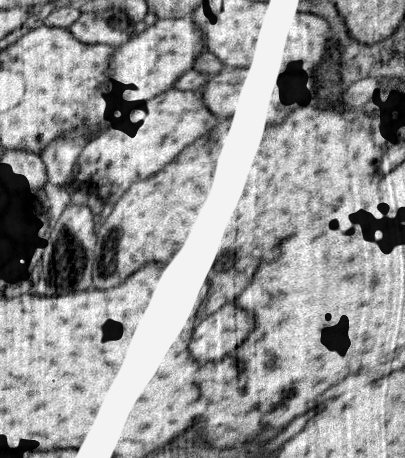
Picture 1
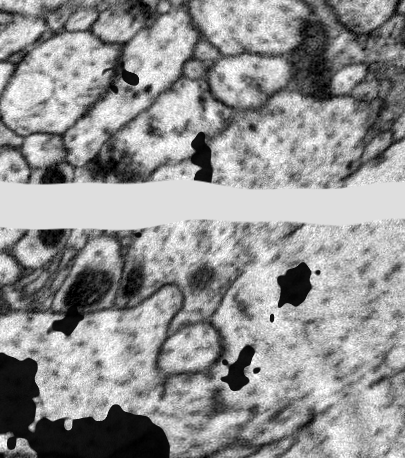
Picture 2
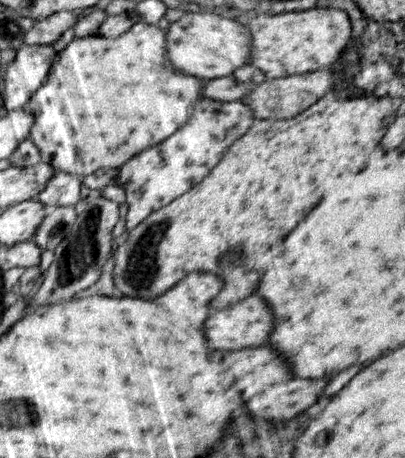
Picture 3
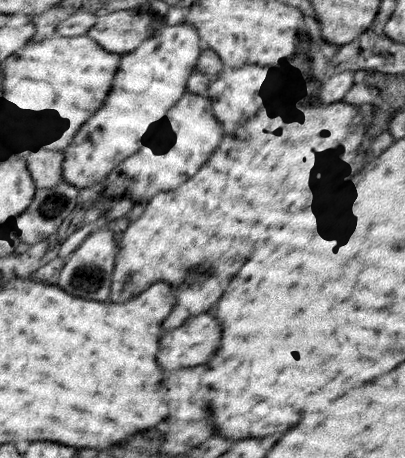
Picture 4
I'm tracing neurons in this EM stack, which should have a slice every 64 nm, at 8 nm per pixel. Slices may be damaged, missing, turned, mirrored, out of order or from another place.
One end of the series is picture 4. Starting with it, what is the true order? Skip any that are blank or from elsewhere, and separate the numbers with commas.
4, 2, 1, 3

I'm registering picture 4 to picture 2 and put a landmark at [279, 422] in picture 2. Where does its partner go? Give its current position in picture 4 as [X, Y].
[275, 412]

